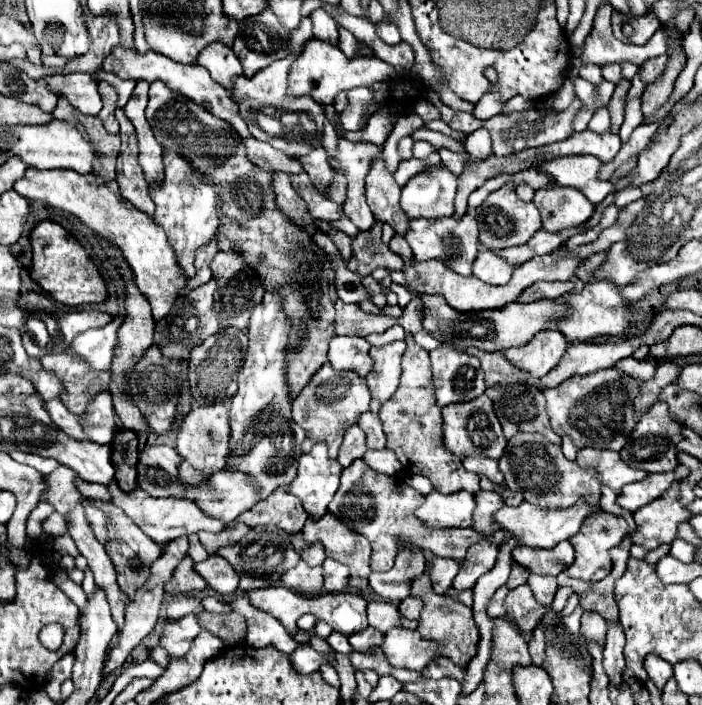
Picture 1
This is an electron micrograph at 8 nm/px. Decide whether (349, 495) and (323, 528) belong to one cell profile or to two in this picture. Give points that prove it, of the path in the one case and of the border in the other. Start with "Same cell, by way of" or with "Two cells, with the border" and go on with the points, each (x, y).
Two cells, with the border (328, 512), (340, 518), (340, 521), (346, 527), (351, 528), (355, 533), (359, 533), (368, 539), (372, 546), (370, 567), (373, 570)

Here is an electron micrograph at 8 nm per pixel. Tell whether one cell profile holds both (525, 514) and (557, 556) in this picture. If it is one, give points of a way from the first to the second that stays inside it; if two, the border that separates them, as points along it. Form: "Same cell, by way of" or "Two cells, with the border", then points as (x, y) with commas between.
Two cells, with the border (519, 546), (533, 547), (536, 549), (552, 549), (552, 547), (555, 547), (558, 543), (560, 543), (560, 541), (570, 540)

